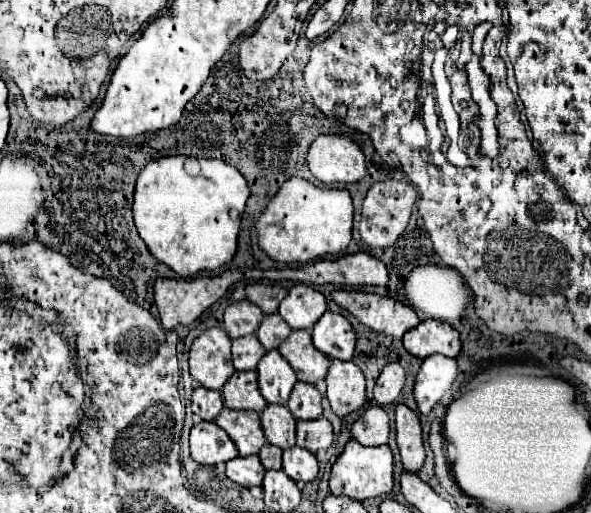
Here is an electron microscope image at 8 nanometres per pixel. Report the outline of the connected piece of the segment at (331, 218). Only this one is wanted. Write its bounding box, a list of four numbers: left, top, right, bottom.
[257,178,353,262]

